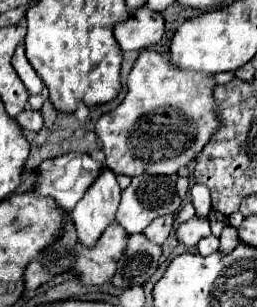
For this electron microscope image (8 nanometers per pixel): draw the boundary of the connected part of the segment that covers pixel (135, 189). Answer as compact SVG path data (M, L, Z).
M141 174L135 176L129 184L129 188L123 190L121 194L121 204L117 210L117 224L127 232L127 234L137 234L143 232L157 216L165 214L177 214L181 208L181 198L175 190L175 182L169 176L151 176L151 174Z

